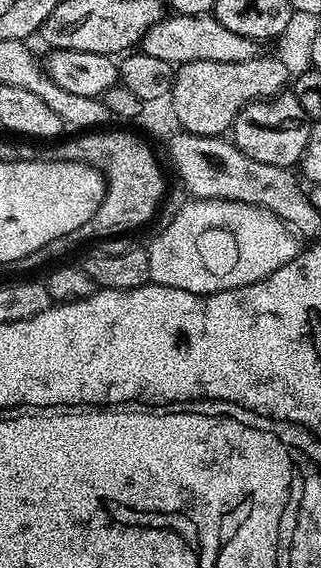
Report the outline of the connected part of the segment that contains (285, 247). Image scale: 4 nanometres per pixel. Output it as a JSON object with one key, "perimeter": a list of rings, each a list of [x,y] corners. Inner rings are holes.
{"perimeter":[[[190,198],[180,214],[176,215],[172,222],[166,223],[161,231],[163,232],[148,244],[150,280],[160,286],[172,286],[176,290],[201,296],[260,282],[268,278],[268,274],[280,270],[280,266],[292,262],[292,258],[296,258],[300,251],[299,237],[295,235],[290,225],[276,218],[276,214],[260,206],[235,200]]]}

